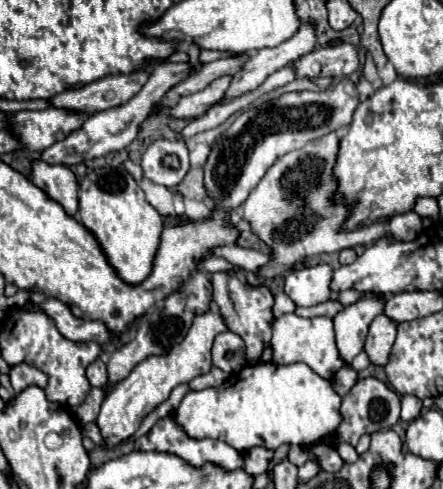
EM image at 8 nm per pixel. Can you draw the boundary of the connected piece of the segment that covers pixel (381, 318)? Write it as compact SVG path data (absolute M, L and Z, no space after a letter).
M384 313L374 317L374 321L370 323L368 337L366 337L366 347L364 347L372 363L386 365L392 343L396 339L396 327L398 327L398 323L392 321L390 317L386 317Z

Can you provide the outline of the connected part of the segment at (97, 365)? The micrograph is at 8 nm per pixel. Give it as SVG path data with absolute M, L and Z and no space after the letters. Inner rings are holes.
M96 359L88 369L86 369L86 377L90 381L92 387L104 387L108 383L108 373L106 373L106 365L102 363L102 359Z

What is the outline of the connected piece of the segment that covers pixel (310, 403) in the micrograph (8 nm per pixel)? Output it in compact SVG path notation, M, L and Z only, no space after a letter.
M256 363L246 365L240 373L232 373L218 387L186 393L174 417L192 439L222 439L240 453L252 447L276 451L284 443L312 447L320 439L336 435L342 423L340 405L342 397L332 383L304 363Z

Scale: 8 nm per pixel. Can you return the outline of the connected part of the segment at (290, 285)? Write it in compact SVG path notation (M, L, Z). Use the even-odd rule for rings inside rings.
M318 263L314 267L292 269L292 273L286 275L284 291L296 305L310 307L324 303L332 297L328 287L330 281L332 281L332 267L328 263Z

